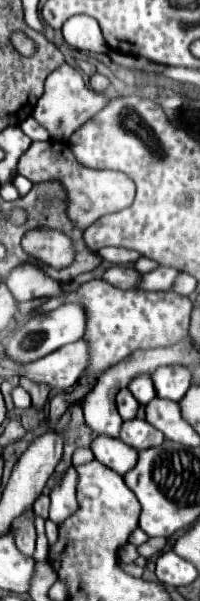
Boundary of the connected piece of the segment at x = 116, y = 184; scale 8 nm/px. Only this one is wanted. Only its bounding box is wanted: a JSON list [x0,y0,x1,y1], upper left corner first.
[17,140,135,230]

